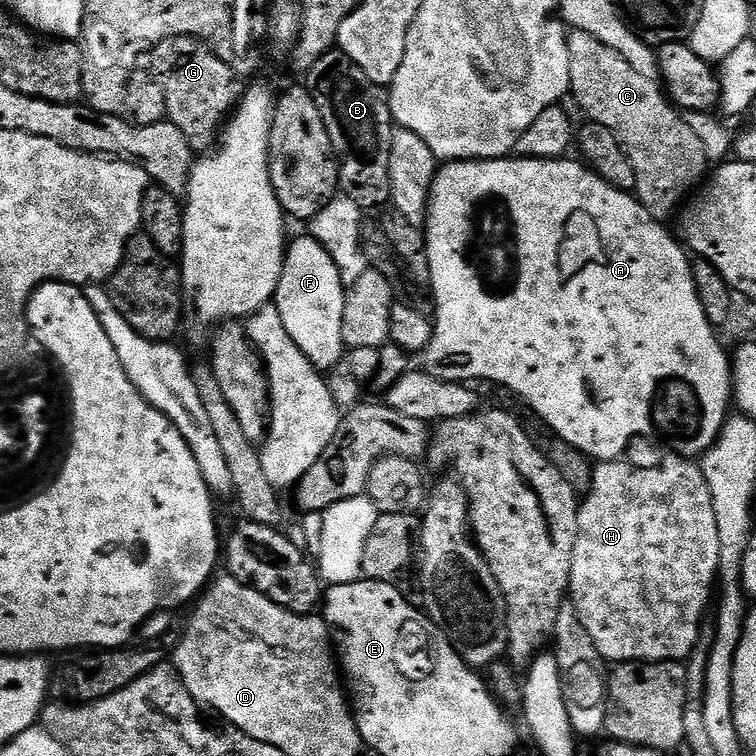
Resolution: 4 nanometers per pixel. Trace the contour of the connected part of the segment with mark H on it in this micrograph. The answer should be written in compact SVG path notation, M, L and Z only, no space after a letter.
M641 438L635 441L623 456L597 463L593 467L592 484L580 500L578 538L574 542L574 558L570 566L568 590L570 602L575 606L578 618L582 618L582 626L586 626L586 634L594 638L594 646L598 646L598 654L602 654L606 662L687 661L688 655L696 649L696 639L700 636L700 625L705 619L704 611L708 608L708 599L711 596L713 599L714 589L718 584L719 570L720 543L718 518L714 518L714 498L710 494L710 486L704 477L703 467L695 459L681 456L679 451L657 446Z

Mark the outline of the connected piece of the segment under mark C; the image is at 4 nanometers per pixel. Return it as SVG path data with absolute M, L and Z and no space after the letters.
M575 30L569 31L568 45L571 99L580 103L591 123L606 126L627 148L628 157L636 168L634 192L640 205L657 218L675 213L685 203L688 191L695 189L709 171L710 161L702 141L670 103L661 85L636 73L622 54L610 50L610 46L598 42L598 38Z

